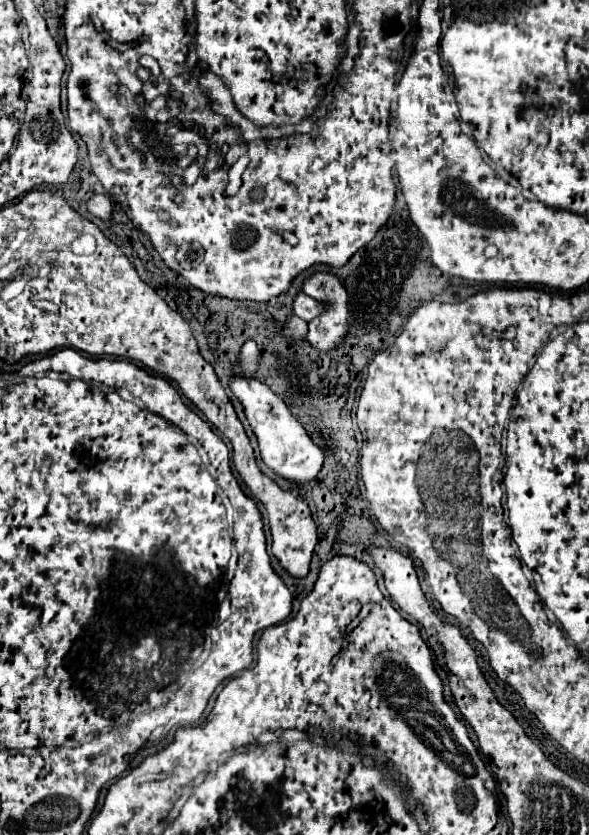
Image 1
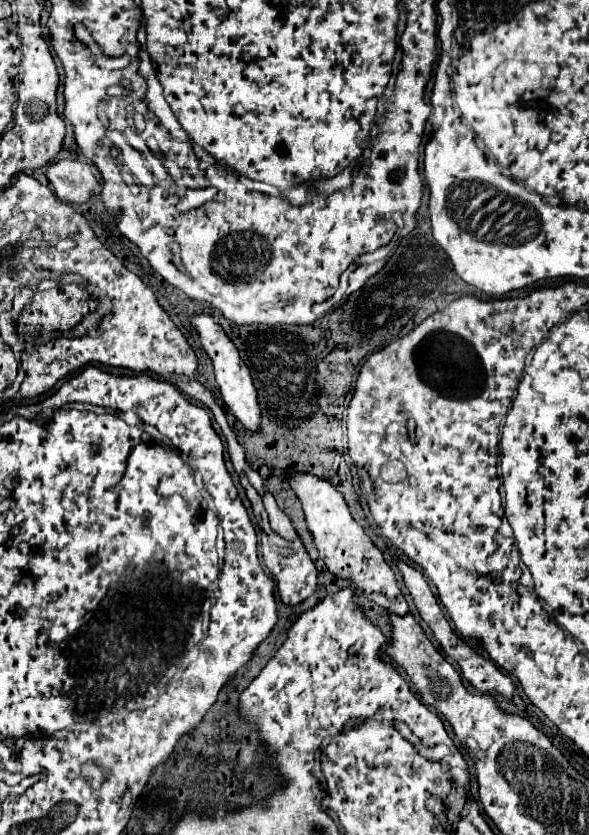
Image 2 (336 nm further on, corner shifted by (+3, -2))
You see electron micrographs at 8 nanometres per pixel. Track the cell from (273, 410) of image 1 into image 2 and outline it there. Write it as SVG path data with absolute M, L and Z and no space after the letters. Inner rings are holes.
M195 314L195 316L191 318L191 324L193 324L195 330L199 332L199 340L201 340L201 344L203 344L203 350L207 352L207 356L209 356L211 362L213 362L215 378L217 378L217 384L219 384L219 392L221 392L221 398L223 398L227 410L229 410L245 428L249 428L249 430L259 428L261 408L259 408L259 402L257 402L257 392L255 392L251 374L247 372L247 366L243 364L243 360L241 360L241 356L239 356L239 350L237 350L235 344L229 340L229 336L223 332L223 328L213 320L213 316L209 316L209 314Z

